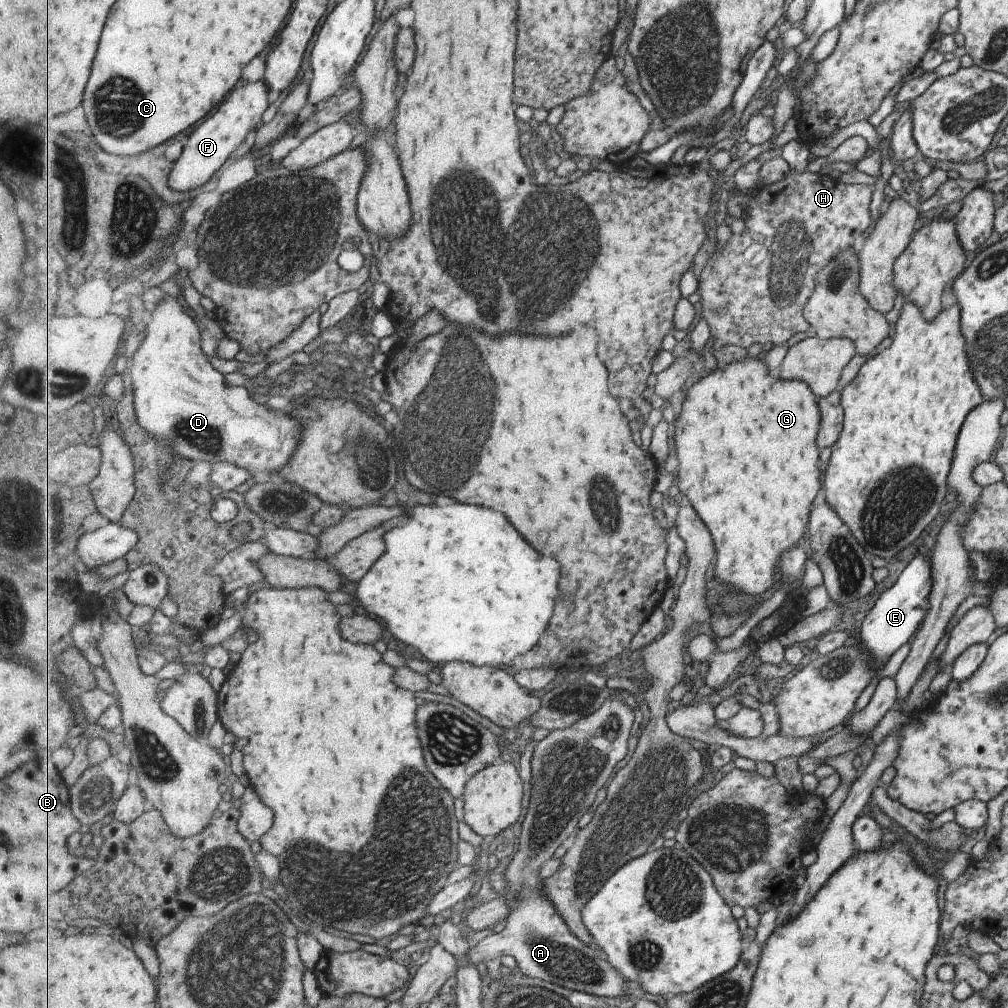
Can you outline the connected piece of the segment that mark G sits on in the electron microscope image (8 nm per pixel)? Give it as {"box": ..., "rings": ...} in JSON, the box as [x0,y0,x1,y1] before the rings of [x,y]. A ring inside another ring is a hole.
{"box":[675,354,821,597],"rings":[[[761,354],[757,357],[747,356],[744,360],[731,362],[724,368],[716,368],[701,378],[694,384],[685,397],[682,407],[676,408],[680,413],[680,418],[676,422],[675,435],[676,452],[678,452],[676,468],[679,474],[678,486],[682,494],[686,495],[692,502],[696,510],[700,512],[700,516],[704,518],[704,522],[708,524],[708,528],[712,530],[714,538],[716,538],[716,548],[718,548],[718,560],[715,561],[715,576],[724,584],[728,584],[732,590],[736,592],[744,592],[744,594],[752,594],[752,596],[769,597],[780,583],[780,560],[782,556],[800,546],[802,540],[806,538],[806,524],[808,524],[808,514],[810,514],[810,506],[812,500],[818,496],[820,488],[820,470],[818,470],[818,447],[816,444],[816,432],[820,432],[821,424],[821,408],[816,406],[813,390],[806,380],[782,380],[777,371],[770,371],[768,364],[764,361]]]}

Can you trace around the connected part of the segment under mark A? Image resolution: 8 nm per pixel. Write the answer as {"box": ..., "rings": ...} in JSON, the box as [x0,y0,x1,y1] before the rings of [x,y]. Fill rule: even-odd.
{"box":[470,698,637,1000],"rings":[[[612,698],[604,703],[594,714],[579,720],[574,726],[562,730],[552,731],[545,739],[541,740],[535,747],[532,761],[533,768],[533,790],[532,798],[527,812],[527,817],[522,825],[522,834],[518,840],[519,848],[516,858],[506,870],[508,880],[508,902],[512,906],[512,914],[508,918],[508,924],[501,933],[491,934],[474,948],[470,948],[470,962],[476,966],[483,967],[485,962],[498,960],[501,956],[512,955],[519,964],[519,968],[532,978],[553,982],[558,986],[575,991],[586,991],[602,997],[616,997],[617,1000],[627,998],[628,979],[613,966],[606,952],[598,947],[586,944],[566,922],[558,906],[550,900],[546,894],[546,878],[541,879],[540,870],[544,863],[553,858],[558,848],[568,840],[580,820],[590,812],[590,808],[596,804],[598,792],[610,782],[614,776],[618,764],[630,754],[630,736],[636,724],[637,710],[632,706]]]}

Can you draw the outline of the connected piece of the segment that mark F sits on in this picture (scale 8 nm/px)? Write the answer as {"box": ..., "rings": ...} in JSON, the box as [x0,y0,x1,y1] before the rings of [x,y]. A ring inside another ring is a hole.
{"box":[170,79,270,190],"rings":[[[265,79],[255,84],[243,85],[230,94],[230,98],[202,126],[197,126],[185,139],[185,148],[175,162],[170,176],[170,186],[176,190],[194,190],[210,182],[222,166],[228,165],[230,156],[242,146],[252,130],[258,130],[270,108],[270,86]]]}

